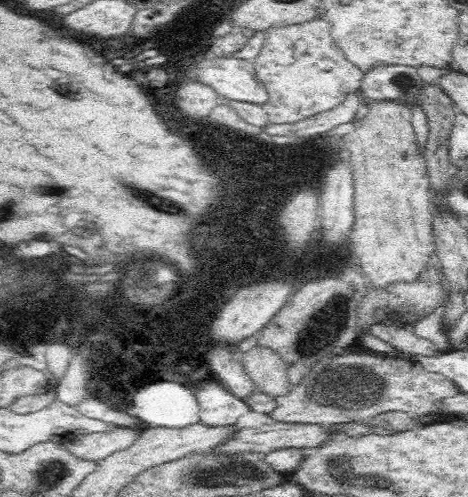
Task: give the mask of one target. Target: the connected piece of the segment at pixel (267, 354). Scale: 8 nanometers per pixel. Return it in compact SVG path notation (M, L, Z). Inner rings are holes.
M246 338L238 341L236 346L242 348L246 374L252 379L255 387L270 395L285 393L290 388L290 381L286 375L287 363L272 350L260 348L252 344L253 339Z

